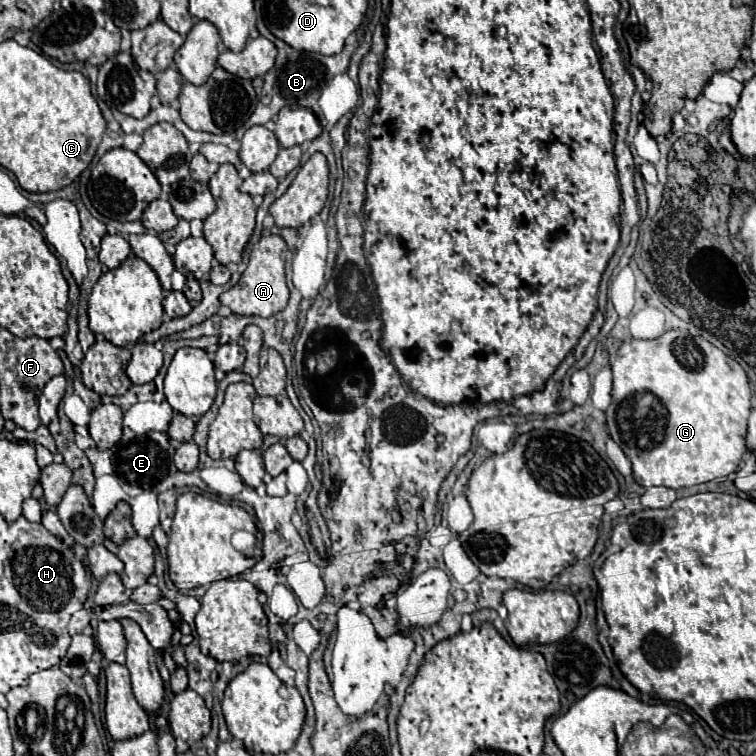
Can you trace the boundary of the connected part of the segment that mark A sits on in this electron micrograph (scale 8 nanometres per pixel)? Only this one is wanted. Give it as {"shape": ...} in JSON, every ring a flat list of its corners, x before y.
{"shape":[[268,235,268,237,262,237,252,253,250,253,250,263,246,267,246,271,242,273,240,281,230,287,226,293,222,293,220,297,220,303,230,307,236,315,244,315,244,317,250,317,250,315,258,315,258,317,270,317,278,311,282,311,286,305,288,305,288,297,290,297,290,291,288,291,288,285,286,285,286,275,284,275,284,257,286,255,286,243,282,237,278,235]]}

